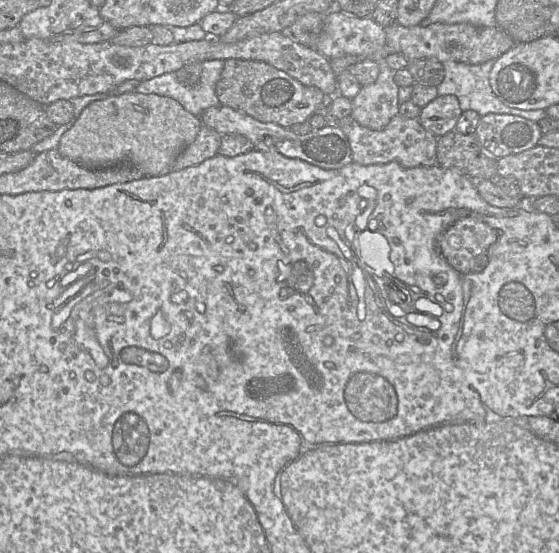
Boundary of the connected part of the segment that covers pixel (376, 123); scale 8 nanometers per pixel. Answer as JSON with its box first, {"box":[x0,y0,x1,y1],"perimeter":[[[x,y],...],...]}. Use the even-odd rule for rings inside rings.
{"box":[350,61,399,130],"perimeter":[[[379,61],[380,72],[376,81],[362,86],[351,100],[350,116],[371,130],[382,130],[399,113],[398,89],[393,71],[387,63]]]}

